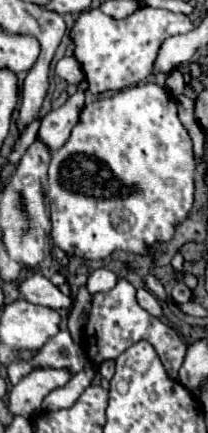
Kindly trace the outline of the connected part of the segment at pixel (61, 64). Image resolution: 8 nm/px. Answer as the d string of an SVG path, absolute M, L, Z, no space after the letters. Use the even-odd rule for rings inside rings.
M63 56L63 58L57 62L57 66L55 66L55 74L57 74L59 78L67 80L69 84L75 84L75 86L85 78L85 74L83 74L79 62L75 60L75 56Z

